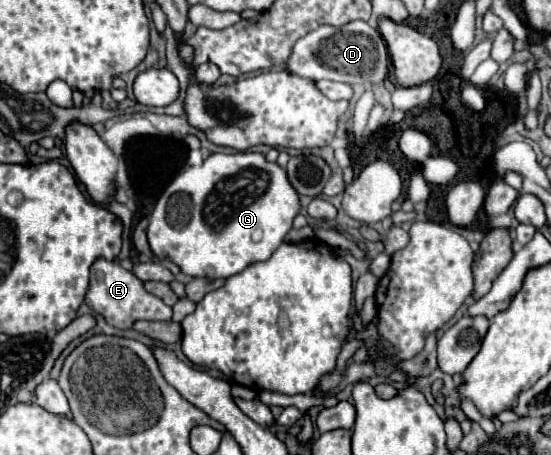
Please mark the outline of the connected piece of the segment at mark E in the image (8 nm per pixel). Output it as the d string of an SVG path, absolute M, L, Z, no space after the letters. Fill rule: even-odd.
M96 260L90 268L90 290L86 294L86 304L102 314L110 326L130 328L136 320L172 320L172 308L166 306L160 298L144 290L144 282L136 278L130 270L122 268L118 262Z

